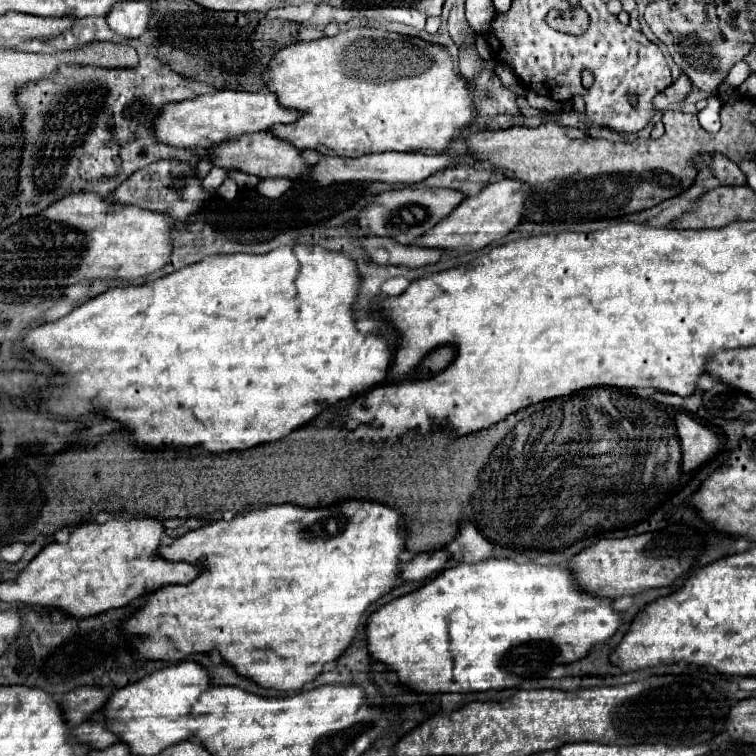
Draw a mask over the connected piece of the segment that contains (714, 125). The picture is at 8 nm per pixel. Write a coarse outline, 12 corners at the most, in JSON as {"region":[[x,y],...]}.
{"region":[[718,95],[704,97],[706,107],[698,111],[698,121],[706,131],[720,129],[722,101]]}

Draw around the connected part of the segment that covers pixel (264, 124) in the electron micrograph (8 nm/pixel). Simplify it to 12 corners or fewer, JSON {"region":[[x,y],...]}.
{"region":[[218,91],[168,103],[156,137],[216,147],[288,125],[276,95]]}

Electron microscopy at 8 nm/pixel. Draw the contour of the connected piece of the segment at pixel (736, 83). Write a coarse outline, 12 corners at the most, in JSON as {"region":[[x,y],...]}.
{"region":[[745,61],[737,63],[726,77],[726,83],[738,88],[750,75]]}

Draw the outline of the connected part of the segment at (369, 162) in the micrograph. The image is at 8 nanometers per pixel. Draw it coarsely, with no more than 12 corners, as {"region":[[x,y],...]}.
{"region":[[450,153],[322,157],[310,181],[420,183],[458,165]]}

